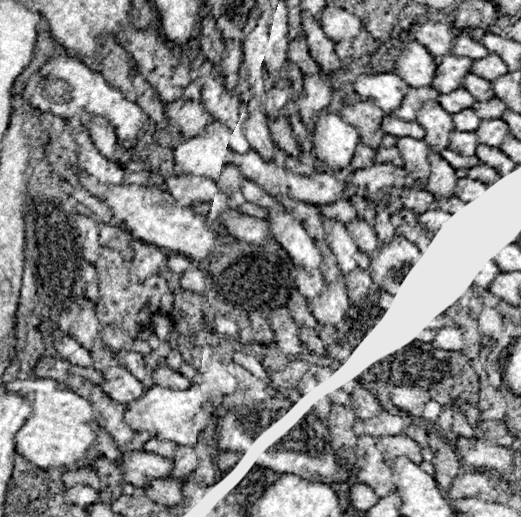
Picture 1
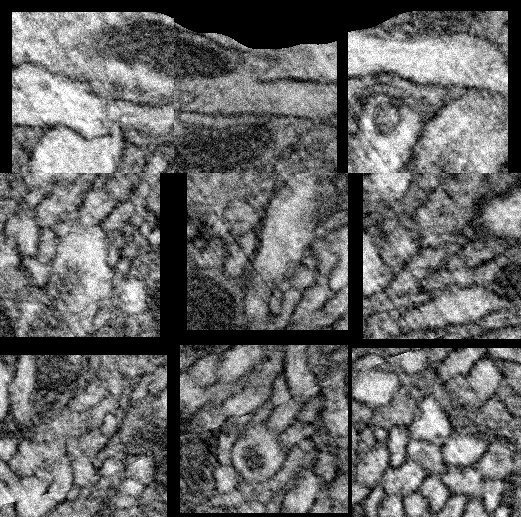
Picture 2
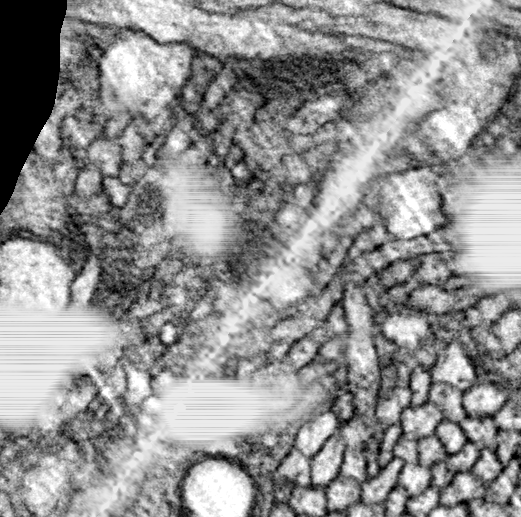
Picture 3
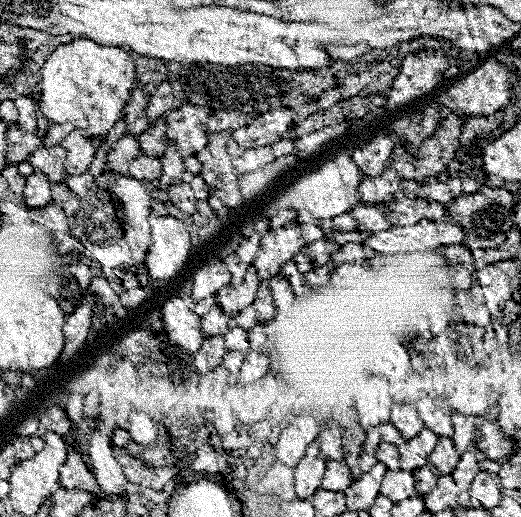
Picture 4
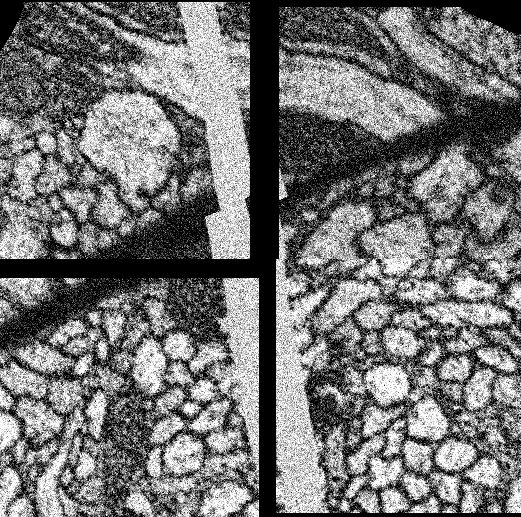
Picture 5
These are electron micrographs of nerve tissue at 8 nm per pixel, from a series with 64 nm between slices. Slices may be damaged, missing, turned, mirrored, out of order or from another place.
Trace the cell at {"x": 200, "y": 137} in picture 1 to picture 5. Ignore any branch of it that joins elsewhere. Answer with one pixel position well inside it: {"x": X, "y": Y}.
{"x": 403, "y": 249}

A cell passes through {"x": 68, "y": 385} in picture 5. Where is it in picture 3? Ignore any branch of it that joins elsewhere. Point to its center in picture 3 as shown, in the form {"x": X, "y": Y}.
{"x": 146, "y": 356}

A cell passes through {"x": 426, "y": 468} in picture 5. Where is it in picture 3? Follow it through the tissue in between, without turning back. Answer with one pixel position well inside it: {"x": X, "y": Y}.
{"x": 449, "y": 399}

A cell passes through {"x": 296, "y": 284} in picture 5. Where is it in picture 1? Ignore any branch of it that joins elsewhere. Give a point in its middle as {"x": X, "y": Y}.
{"x": 244, "y": 227}

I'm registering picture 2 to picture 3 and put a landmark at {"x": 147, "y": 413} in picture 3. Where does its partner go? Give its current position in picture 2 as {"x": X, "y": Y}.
{"x": 122, "y": 495}

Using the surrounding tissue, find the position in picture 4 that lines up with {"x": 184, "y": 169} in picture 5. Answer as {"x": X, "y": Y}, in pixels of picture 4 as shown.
{"x": 142, "y": 99}

